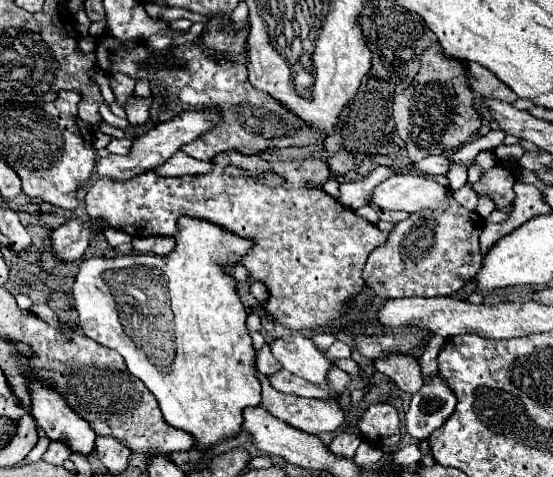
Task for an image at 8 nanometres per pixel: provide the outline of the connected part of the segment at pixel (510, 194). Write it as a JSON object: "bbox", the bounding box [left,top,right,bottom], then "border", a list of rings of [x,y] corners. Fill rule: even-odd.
{"bbox":[472,162,518,210],"border":[[[512,162],[496,164],[490,168],[472,188],[478,196],[486,194],[496,204],[496,210],[510,208],[514,204],[514,184],[518,176],[518,166]]]}

